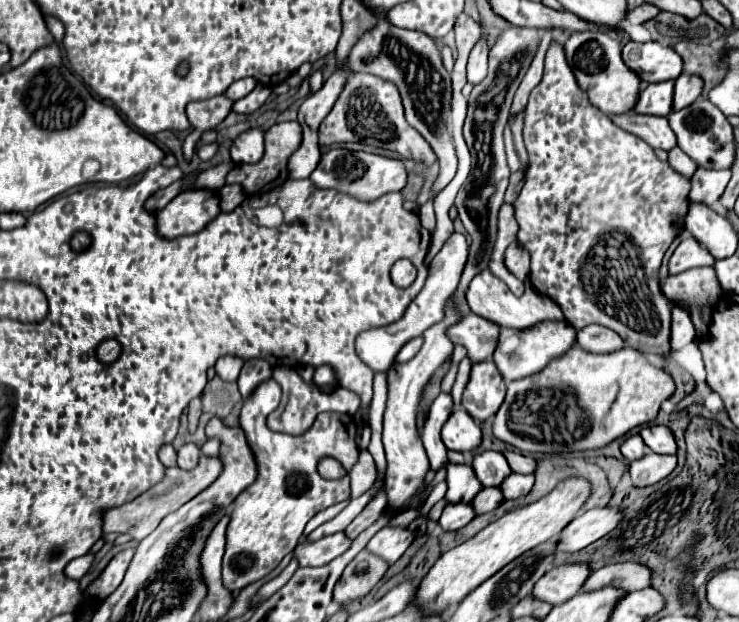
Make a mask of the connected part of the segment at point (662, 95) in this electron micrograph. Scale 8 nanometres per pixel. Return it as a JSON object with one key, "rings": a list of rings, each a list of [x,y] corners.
{"rings":[[[673,81],[645,85],[639,95],[635,111],[645,115],[667,117],[673,111]]]}

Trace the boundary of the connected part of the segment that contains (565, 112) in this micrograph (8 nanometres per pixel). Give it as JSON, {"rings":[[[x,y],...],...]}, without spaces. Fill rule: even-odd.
{"rings":[[[555,39],[551,41],[545,55],[543,79],[531,91],[529,103],[525,107],[523,141],[529,155],[529,165],[525,171],[525,185],[515,199],[513,209],[519,223],[517,241],[531,253],[531,285],[541,295],[551,297],[561,307],[565,319],[577,331],[595,323],[613,329],[631,349],[653,355],[669,353],[671,305],[661,293],[657,275],[665,251],[677,237],[673,221],[675,217],[685,217],[687,213],[687,193],[691,183],[675,173],[669,163],[659,161],[653,149],[643,139],[617,127],[609,115],[601,113],[589,103],[587,93],[579,89],[575,75],[567,65],[563,45]],[[607,231],[619,231],[635,247],[639,247],[643,273],[623,275],[623,271],[619,271],[621,275],[615,285],[593,283],[593,277],[583,275],[589,251]]]}

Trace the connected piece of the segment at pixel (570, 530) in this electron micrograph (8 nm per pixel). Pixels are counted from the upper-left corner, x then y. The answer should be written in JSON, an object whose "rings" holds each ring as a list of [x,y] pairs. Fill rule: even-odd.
{"rings":[[[589,509],[571,521],[567,529],[563,529],[557,537],[557,547],[559,551],[565,553],[575,553],[581,551],[583,547],[591,545],[599,537],[607,535],[617,527],[621,519],[619,509]]]}

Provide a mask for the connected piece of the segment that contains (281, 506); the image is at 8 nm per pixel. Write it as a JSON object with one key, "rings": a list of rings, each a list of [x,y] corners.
{"rings":[[[269,379],[253,391],[241,409],[241,427],[255,453],[259,475],[255,483],[235,499],[235,509],[227,525],[223,585],[231,591],[239,591],[269,575],[301,541],[303,529],[315,513],[349,499],[349,475],[337,481],[327,481],[317,473],[317,463],[321,457],[335,457],[347,473],[351,471],[359,457],[359,447],[355,445],[355,419],[341,413],[319,413],[307,433],[283,435],[265,425],[265,419],[278,407],[281,397],[281,387]]]}

